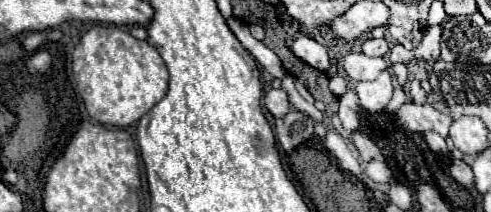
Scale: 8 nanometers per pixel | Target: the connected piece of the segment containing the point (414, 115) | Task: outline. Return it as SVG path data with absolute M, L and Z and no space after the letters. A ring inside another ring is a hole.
M414 102L403 104L396 114L396 123L403 130L424 135L427 131L439 132L446 139L452 119L435 110L429 103L418 105Z

